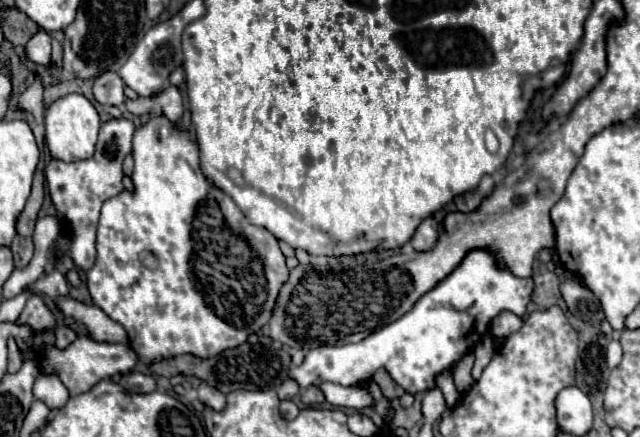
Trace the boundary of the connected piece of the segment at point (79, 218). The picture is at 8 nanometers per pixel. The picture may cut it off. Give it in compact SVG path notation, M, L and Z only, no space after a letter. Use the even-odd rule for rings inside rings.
M111 119L101 125L99 131L99 143L95 149L93 159L87 161L59 161L53 159L47 169L47 185L51 199L55 203L55 209L65 217L65 227L71 233L73 241L69 247L69 255L75 261L75 265L83 271L91 269L96 261L96 232L99 211L103 201L115 197L123 191L123 159L131 151L131 139L133 139L133 123L127 119Z

